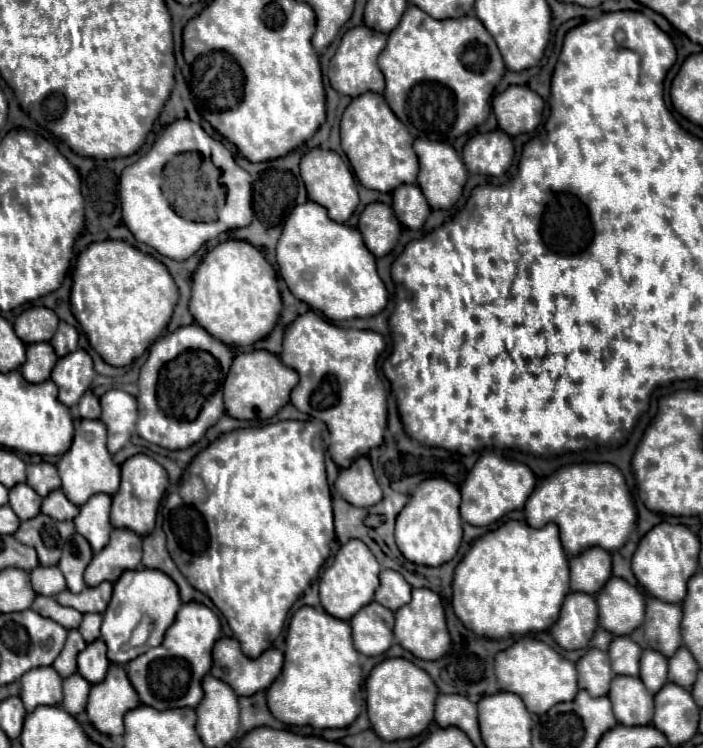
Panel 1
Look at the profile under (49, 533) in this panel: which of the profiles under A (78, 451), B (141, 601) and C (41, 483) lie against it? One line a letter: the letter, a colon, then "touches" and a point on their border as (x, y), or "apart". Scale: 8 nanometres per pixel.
A: apart
B: apart
C: apart

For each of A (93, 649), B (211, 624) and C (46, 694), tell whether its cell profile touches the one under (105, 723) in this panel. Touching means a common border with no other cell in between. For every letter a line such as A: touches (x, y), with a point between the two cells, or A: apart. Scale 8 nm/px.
A: touches (105, 676)
B: touches (131, 685)
C: apart

